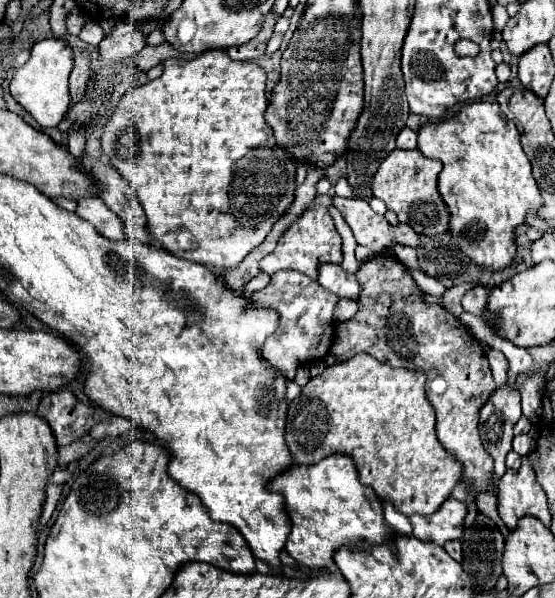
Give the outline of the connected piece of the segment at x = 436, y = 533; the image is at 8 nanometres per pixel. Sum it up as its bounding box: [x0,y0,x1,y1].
[409,497,467,545]

